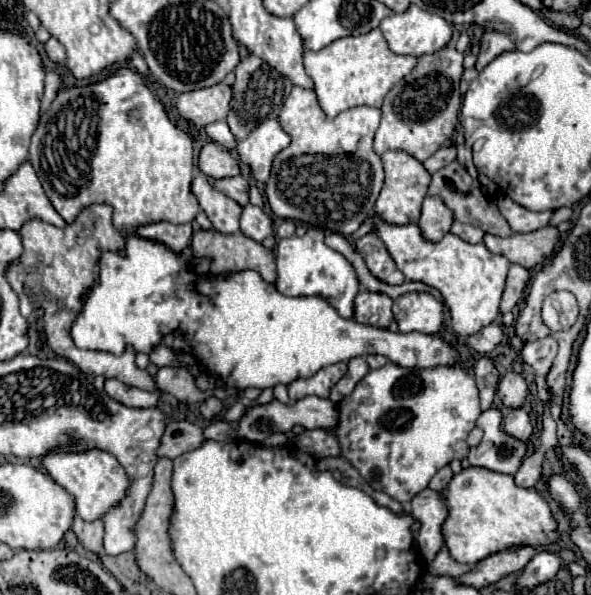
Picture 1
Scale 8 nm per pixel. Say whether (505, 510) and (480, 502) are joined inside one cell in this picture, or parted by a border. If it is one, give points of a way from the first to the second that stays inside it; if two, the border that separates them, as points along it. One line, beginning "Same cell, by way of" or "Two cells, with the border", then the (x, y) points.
Same cell, by way of (506, 510), (506, 520)

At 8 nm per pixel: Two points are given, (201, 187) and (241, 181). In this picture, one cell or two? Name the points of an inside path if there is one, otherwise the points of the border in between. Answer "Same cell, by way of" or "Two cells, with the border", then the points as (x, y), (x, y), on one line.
Two cells, with the border (213, 182), (212, 185), (219, 192), (228, 196), (231, 200), (235, 200), (237, 204), (243, 207)

